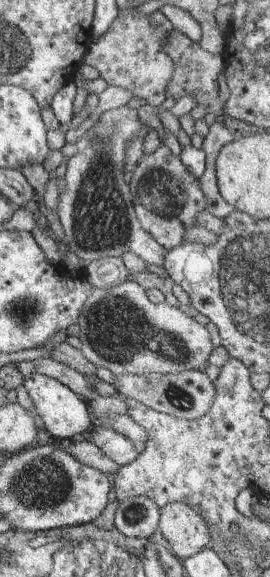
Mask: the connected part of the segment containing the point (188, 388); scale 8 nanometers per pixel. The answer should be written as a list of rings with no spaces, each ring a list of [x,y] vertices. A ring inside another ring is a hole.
[[[200,370],[171,373],[167,376],[151,373],[148,377],[128,373],[127,376],[115,377],[113,386],[119,392],[118,396],[131,404],[143,403],[146,407],[161,414],[189,420],[198,419],[207,414],[216,393],[214,381],[209,379],[207,373]]]

